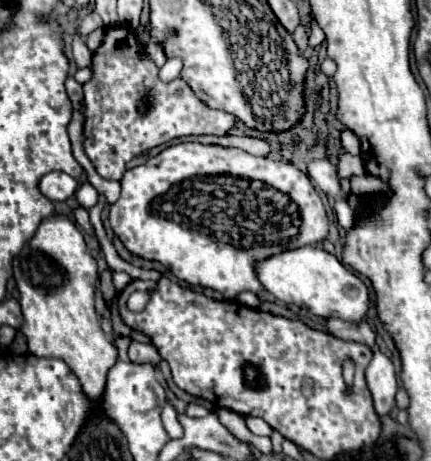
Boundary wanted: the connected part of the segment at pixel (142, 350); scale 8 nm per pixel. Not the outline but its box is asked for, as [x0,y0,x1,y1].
[128,342,160,364]

